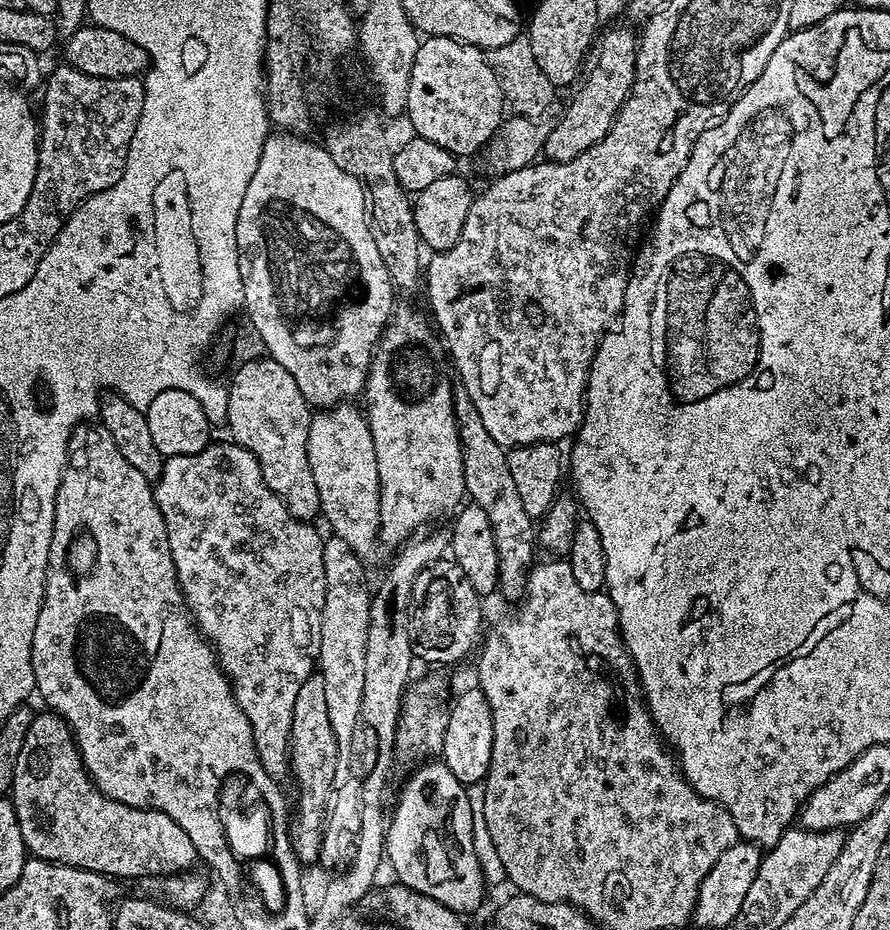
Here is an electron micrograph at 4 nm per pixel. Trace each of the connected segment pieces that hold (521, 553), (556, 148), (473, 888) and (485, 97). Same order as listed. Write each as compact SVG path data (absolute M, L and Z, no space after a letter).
M457 387L452 397L456 425L460 431L460 445L464 447L464 490L471 503L482 506L490 518L490 528L494 530L494 546L498 549L499 595L504 595L511 602L519 602L524 599L528 573L532 571L538 556L537 525L522 506L521 496L518 495L513 475L510 474L506 449L494 442L494 438L490 438L474 402L470 402L470 394L466 394L464 388Z
M612 28L604 37L599 37L598 47L595 49L596 61L593 62L588 77L587 72L583 77L584 85L573 94L564 117L554 124L544 143L543 155L551 163L561 164L578 158L578 154L590 150L590 146L594 146L608 133L616 113L620 111L634 86L637 43L637 33L632 33L628 28Z
M427 764L417 767L412 772L416 780L408 776L412 784L404 782L408 792L399 789L396 796L396 809L391 809L386 837L386 860L396 871L395 879L400 884L412 888L416 892L428 895L459 914L472 912L484 900L484 875L478 862L478 854L474 850L474 834L472 833L472 811L468 788L445 764L440 768L429 768Z
M428 36L421 39L420 49L414 58L414 70L410 70L410 94L406 117L412 123L411 131L422 138L430 138L444 150L450 150L457 158L472 156L481 151L500 128L505 119L506 101L498 86L498 78L488 64L487 55L475 44L463 44L453 36Z

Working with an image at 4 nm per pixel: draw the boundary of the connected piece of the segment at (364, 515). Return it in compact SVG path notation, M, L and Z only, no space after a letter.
M341 402L317 411L310 422L310 434L306 442L306 454L310 458L310 474L314 474L314 486L318 486L320 512L328 519L331 531L365 562L378 549L380 538L380 483L378 482L378 458L374 454L374 438L370 434L367 415L355 408L355 403Z

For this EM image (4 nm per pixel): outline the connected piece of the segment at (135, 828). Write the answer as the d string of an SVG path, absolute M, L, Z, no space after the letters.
M44 710L41 716L40 713L33 715L30 730L26 730L26 742L22 742L22 751L14 766L10 799L18 818L18 830L22 830L24 847L37 860L90 870L121 881L132 880L135 876L167 878L197 863L196 847L190 842L190 834L186 834L170 814L162 814L153 808L126 806L96 789L84 769L80 751L76 748L76 737L65 720L51 710Z

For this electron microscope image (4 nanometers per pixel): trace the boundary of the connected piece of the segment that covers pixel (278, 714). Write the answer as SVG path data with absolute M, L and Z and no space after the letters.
M227 442L228 444L209 443L207 448L196 454L182 454L181 456L169 456L164 461L164 469L160 476L154 481L156 501L162 510L162 518L166 522L166 534L170 538L170 554L174 558L174 566L178 574L180 589L184 595L184 603L188 605L188 611L192 613L192 619L200 630L200 635L212 645L212 651L216 653L216 663L228 677L232 685L232 697L238 702L242 714L252 727L252 737L258 758L266 770L274 778L288 776L290 772L290 757L288 754L288 743L290 742L290 730L294 722L294 702L298 699L298 690L302 682L313 675L320 658L320 643L322 642L322 602L326 602L326 569L322 567L322 550L324 549L325 537L312 522L300 520L266 486L262 478L262 470L258 466L258 458L250 454L240 444Z

